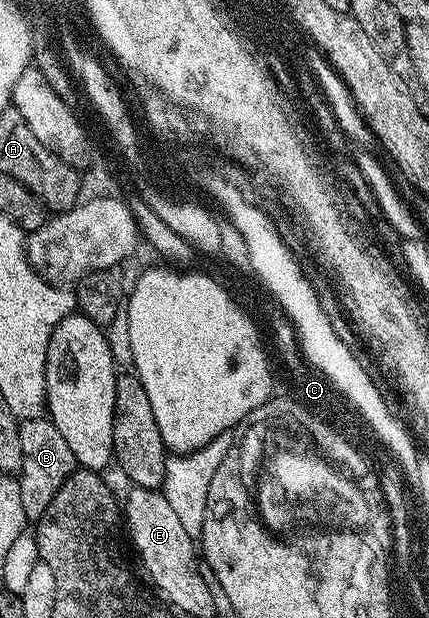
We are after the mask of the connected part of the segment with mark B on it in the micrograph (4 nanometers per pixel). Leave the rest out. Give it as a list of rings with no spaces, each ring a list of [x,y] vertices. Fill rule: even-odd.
[[[48,417],[20,420],[19,441],[23,445],[23,465],[19,472],[23,513],[26,520],[36,521],[43,517],[47,505],[51,505],[51,497],[59,493],[59,485],[67,481],[77,462],[67,441],[63,441],[59,429],[55,429],[53,420]]]

